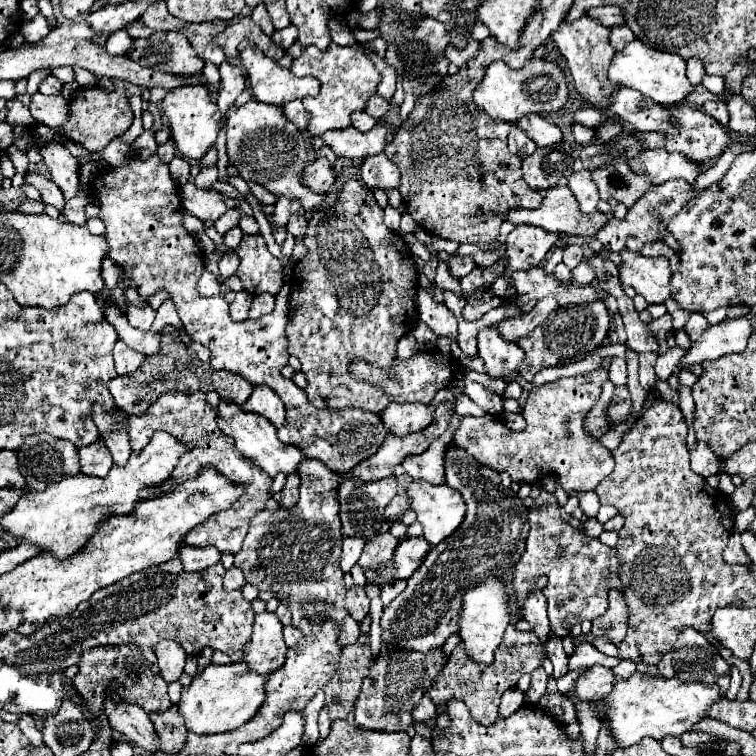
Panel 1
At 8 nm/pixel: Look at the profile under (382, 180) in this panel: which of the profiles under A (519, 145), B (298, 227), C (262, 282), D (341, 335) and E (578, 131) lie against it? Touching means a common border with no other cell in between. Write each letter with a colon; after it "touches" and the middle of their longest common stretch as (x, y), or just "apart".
A: apart
B: apart
C: apart
D: touches (366, 186)
E: apart

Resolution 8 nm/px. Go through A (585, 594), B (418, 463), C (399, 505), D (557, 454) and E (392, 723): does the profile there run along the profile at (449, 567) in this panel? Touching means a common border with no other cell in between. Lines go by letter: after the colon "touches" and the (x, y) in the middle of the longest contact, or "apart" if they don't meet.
A: touches (524, 549)
B: touches (444, 462)
C: apart
D: touches (474, 458)
E: touches (411, 651)

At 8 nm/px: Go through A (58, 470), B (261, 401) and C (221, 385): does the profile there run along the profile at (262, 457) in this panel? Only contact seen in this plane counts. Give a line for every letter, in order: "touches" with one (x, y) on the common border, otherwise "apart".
A: apart
B: touches (261, 415)
C: touches (232, 400)

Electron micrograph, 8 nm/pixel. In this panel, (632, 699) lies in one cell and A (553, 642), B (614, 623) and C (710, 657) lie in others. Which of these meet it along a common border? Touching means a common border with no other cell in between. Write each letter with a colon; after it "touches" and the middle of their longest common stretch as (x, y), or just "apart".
A: apart
B: apart
C: touches (694, 680)

